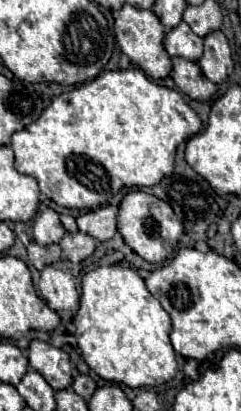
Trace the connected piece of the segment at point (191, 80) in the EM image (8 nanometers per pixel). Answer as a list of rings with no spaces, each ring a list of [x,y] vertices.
[[[174,57],[172,63],[174,63],[172,79],[178,85],[178,89],[186,93],[190,99],[208,101],[216,93],[216,85],[200,73],[198,63],[192,63],[182,57]]]

